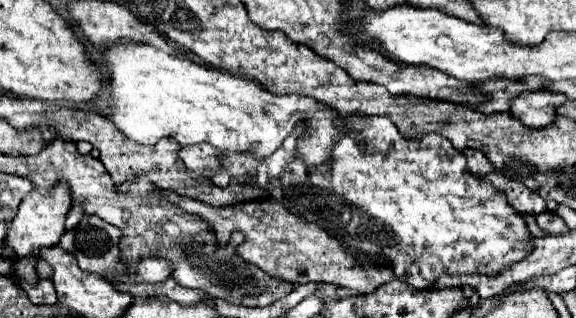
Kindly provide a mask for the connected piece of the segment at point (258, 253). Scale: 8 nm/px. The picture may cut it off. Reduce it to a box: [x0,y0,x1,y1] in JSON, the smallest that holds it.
[160,190,396,294]

